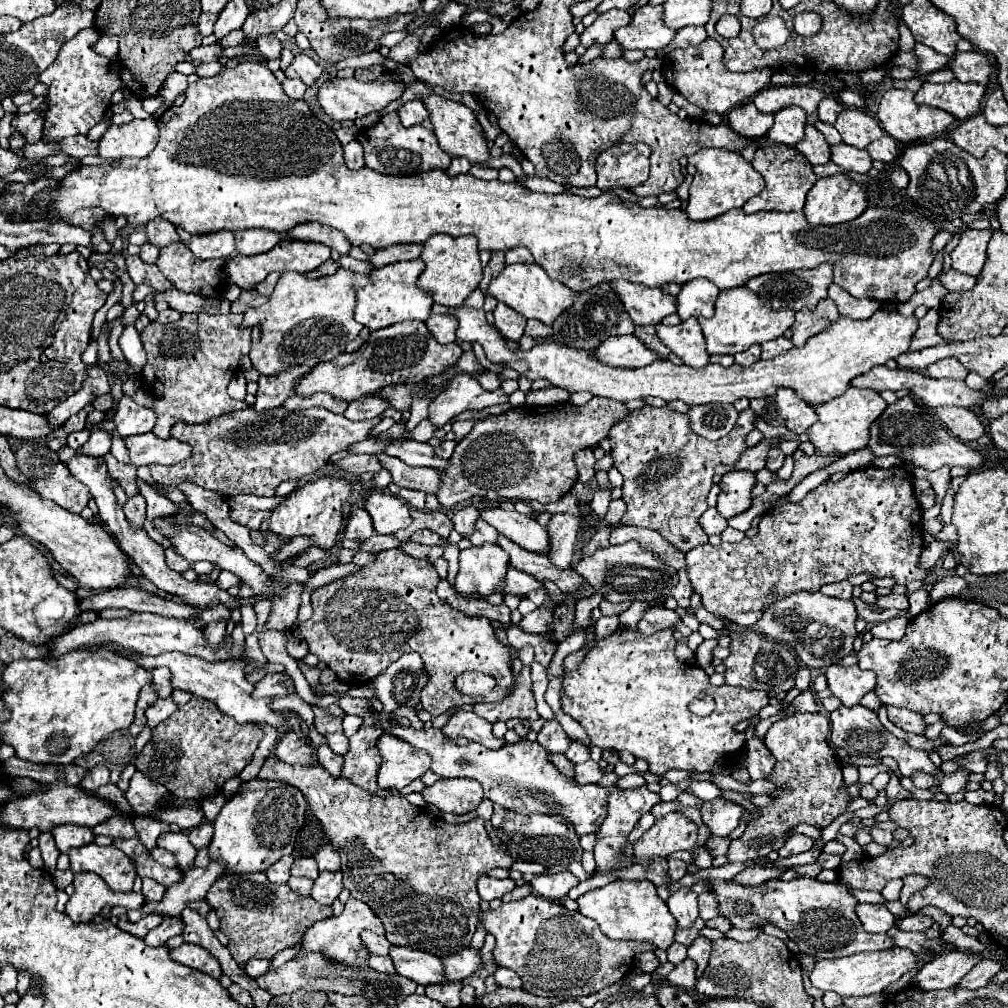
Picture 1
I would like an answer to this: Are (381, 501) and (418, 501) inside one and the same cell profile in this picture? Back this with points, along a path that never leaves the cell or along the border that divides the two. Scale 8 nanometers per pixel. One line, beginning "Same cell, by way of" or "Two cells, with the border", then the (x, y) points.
Two cells, with the border (386, 490), (390, 491), (392, 494), (394, 494), (394, 496), (402, 498), (403, 501), (407, 502), (407, 505), (409, 505), (409, 507)

